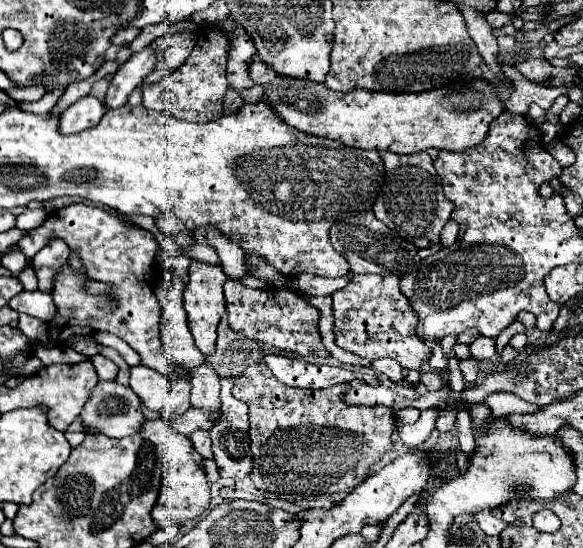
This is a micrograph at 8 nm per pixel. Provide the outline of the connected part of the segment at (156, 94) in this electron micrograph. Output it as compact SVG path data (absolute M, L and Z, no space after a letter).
M200 26L198 42L188 56L188 60L162 82L146 86L142 90L142 106L146 110L166 110L176 120L204 124L222 116L222 96L228 88L226 80L226 58L228 58L228 38L218 26Z

